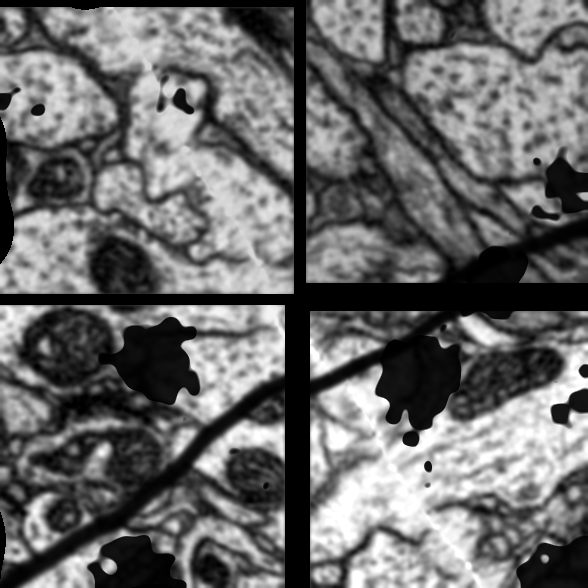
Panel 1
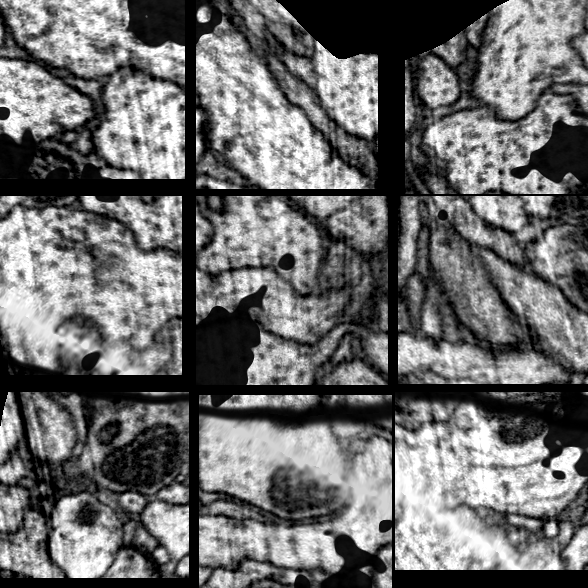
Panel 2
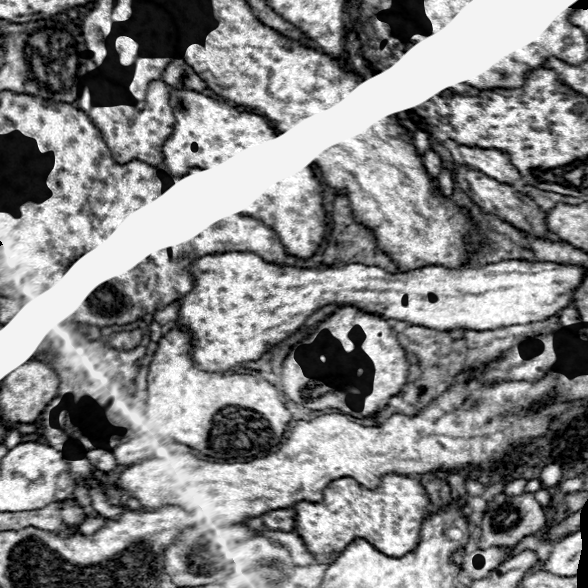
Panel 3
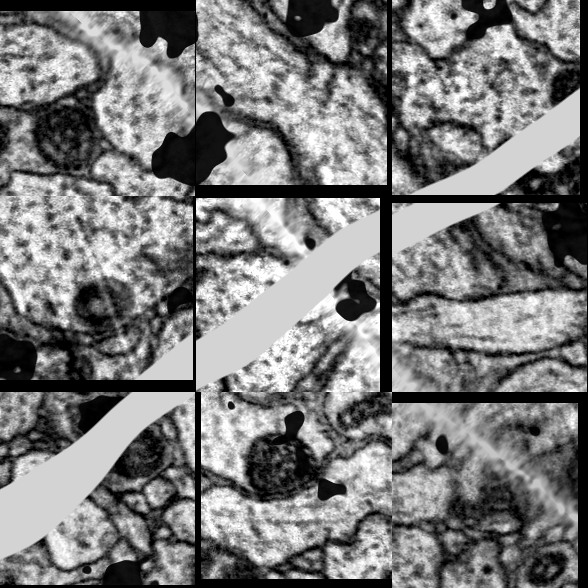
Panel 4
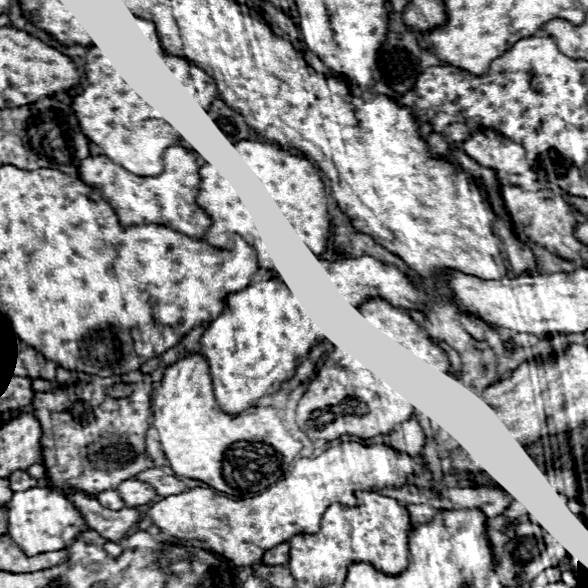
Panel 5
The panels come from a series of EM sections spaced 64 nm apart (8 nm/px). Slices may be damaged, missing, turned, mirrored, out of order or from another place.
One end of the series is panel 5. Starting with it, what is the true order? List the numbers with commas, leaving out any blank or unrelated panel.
5, 4, 3, 2, 1

